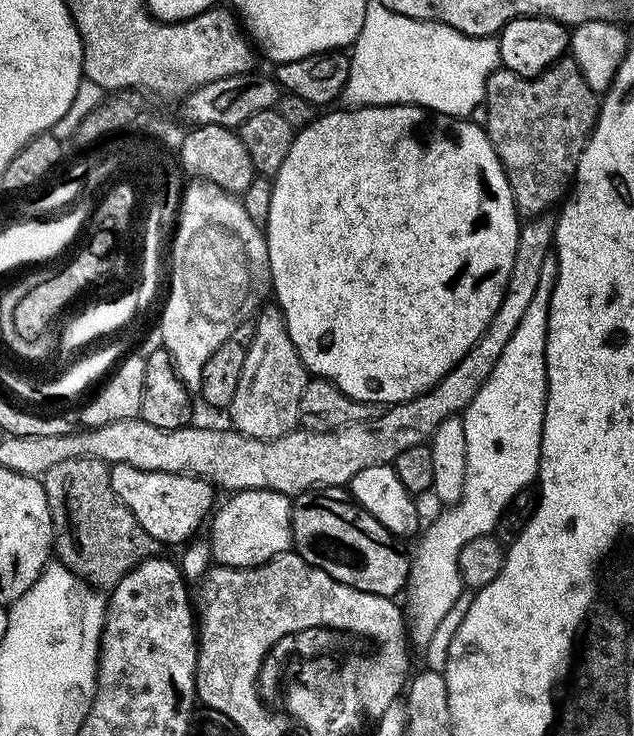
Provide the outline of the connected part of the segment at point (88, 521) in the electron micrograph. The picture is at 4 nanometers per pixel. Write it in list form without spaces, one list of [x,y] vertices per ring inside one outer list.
[[[70,458],[66,462],[58,462],[58,466],[50,466],[42,478],[46,502],[50,502],[55,555],[59,563],[97,590],[110,590],[119,580],[126,578],[126,574],[130,574],[130,570],[134,570],[140,561],[149,560],[158,552],[157,541],[138,524],[138,518],[134,518],[134,514],[130,514],[130,510],[126,510],[126,506],[114,494],[109,471],[109,465],[102,460]]]

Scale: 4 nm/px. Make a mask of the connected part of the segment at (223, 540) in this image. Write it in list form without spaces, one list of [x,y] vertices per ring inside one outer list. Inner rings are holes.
[[[246,490],[234,492],[227,497],[224,505],[215,509],[212,520],[212,559],[217,565],[226,568],[256,568],[259,564],[265,564],[281,556],[293,547],[292,542],[292,500],[281,492],[270,490]]]

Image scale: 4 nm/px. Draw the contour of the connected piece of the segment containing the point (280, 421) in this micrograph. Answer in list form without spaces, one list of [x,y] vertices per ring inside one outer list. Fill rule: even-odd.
[[[264,306],[254,317],[254,338],[250,342],[250,351],[246,354],[246,362],[242,365],[242,375],[238,378],[238,391],[234,393],[234,402],[230,409],[231,427],[243,436],[259,440],[282,438],[286,434],[297,431],[300,423],[300,403],[302,390],[306,390],[310,373],[305,368],[302,358],[298,358],[298,350],[294,350],[294,342],[290,342],[290,334],[286,330],[286,322],[279,307]]]

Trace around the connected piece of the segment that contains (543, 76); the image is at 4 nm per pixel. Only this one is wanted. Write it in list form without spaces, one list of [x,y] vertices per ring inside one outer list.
[[[571,55],[561,56],[537,76],[519,76],[506,67],[496,68],[485,82],[483,112],[488,141],[494,146],[494,154],[498,154],[517,213],[524,218],[535,218],[543,215],[551,204],[559,205],[569,191],[580,155],[592,136],[600,112],[598,93],[586,86],[586,78],[582,78],[582,70],[578,70]]]

